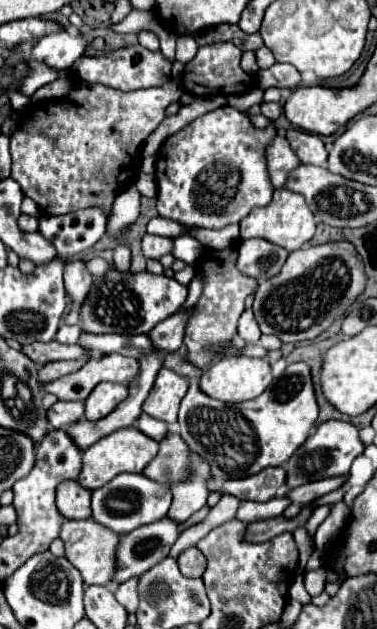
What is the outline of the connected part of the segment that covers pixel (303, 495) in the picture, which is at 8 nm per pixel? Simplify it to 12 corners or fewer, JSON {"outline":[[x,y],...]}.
{"outline":[[348,476],[324,478],[288,492],[294,504],[312,500],[338,490]]}

